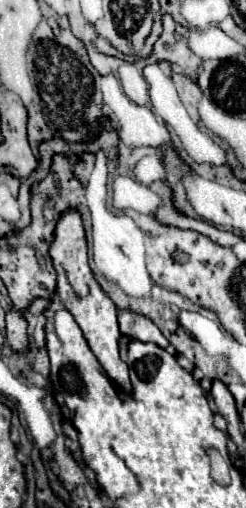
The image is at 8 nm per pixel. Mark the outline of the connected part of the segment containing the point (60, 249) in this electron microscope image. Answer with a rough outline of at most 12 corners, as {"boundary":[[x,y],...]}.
{"boundary":[[76,208],[62,212],[50,256],[60,302],[106,374],[128,392],[116,306],[88,266]]}

